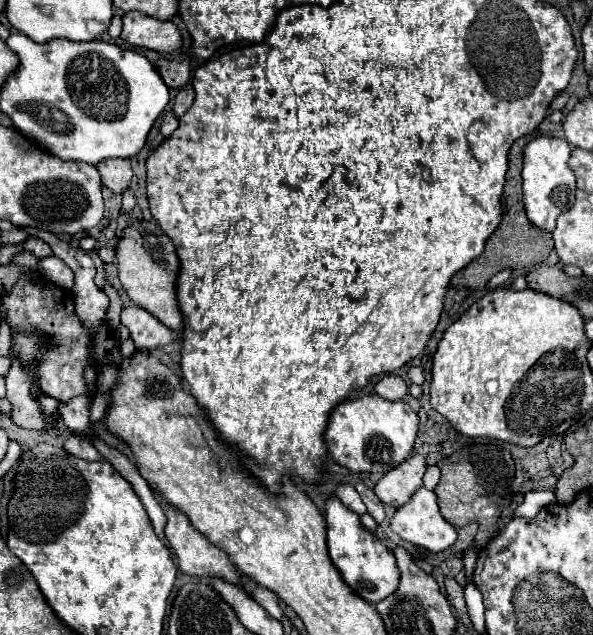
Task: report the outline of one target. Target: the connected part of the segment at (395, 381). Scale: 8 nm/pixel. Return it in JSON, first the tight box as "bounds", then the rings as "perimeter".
{"bounds":[375,375,407,401],"perimeter":[[[385,375],[377,385],[375,385],[375,393],[381,395],[383,399],[389,401],[399,401],[407,395],[407,385],[399,375]]]}

